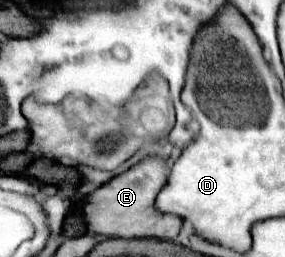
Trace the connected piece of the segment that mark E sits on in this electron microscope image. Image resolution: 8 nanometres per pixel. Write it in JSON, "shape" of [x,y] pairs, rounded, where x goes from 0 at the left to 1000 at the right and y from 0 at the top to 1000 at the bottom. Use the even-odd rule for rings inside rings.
{"shape":[[[509,611],[481,642],[467,642],[453,665],[404,681],[389,704],[333,735],[298,767],[291,790],[291,852],[305,868],[305,891],[333,914],[368,922],[544,922],[593,938],[621,922],[635,891],[635,852],[614,837],[565,837],[558,821],[537,821],[537,774],[551,767],[551,743],[586,712],[586,650],[579,619],[565,611]]]}

